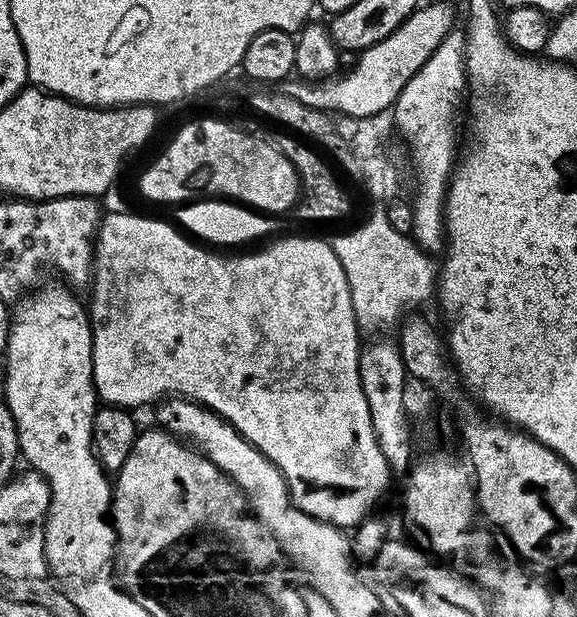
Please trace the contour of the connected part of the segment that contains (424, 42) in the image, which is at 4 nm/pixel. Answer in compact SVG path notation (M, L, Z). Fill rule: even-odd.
M448 3L421 5L390 36L361 51L354 67L341 73L342 76L336 74L315 82L308 78L289 78L283 81L282 91L284 95L302 102L302 106L320 111L340 112L338 114L343 117L361 119L376 116L380 111L393 107L401 90L434 54L454 25L454 10Z

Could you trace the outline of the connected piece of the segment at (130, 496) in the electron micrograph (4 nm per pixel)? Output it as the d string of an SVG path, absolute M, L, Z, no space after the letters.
M141 431L133 442L125 464L115 477L117 480L114 480L113 520L119 532L121 561L135 562L134 566L141 568L146 563L146 558L152 558L168 542L186 532L196 522L196 516L202 514L200 480L216 480L217 472L217 468L205 456L200 455L177 437L169 435L167 431Z

